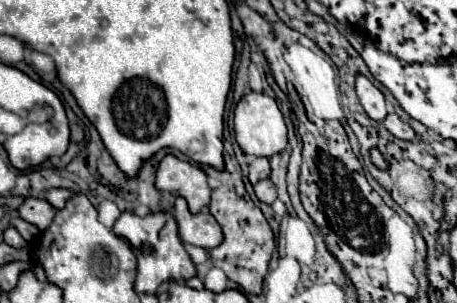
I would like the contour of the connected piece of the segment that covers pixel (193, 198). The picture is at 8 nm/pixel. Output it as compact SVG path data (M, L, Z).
M167 154L159 168L155 186L159 190L167 190L171 194L183 196L189 204L189 210L197 214L211 200L211 188L207 184L207 174L185 160L179 160L173 154Z

